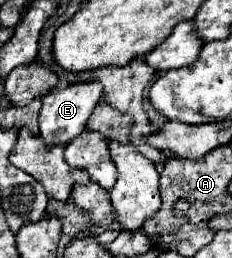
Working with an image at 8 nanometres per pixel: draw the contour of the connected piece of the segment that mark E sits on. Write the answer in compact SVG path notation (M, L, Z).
M74 84L64 90L52 90L50 94L46 94L42 98L42 108L40 108L40 116L38 116L40 138L44 140L44 144L48 148L58 146L58 144L66 146L74 138L78 138L84 132L92 110L100 102L100 96L102 96L100 84Z

